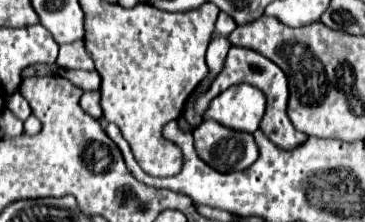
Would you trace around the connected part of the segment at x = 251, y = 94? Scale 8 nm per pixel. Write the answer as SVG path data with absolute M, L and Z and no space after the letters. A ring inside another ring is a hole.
M242 83L216 95L202 113L202 119L214 119L234 131L254 133L264 115L264 107L266 99L262 91Z

